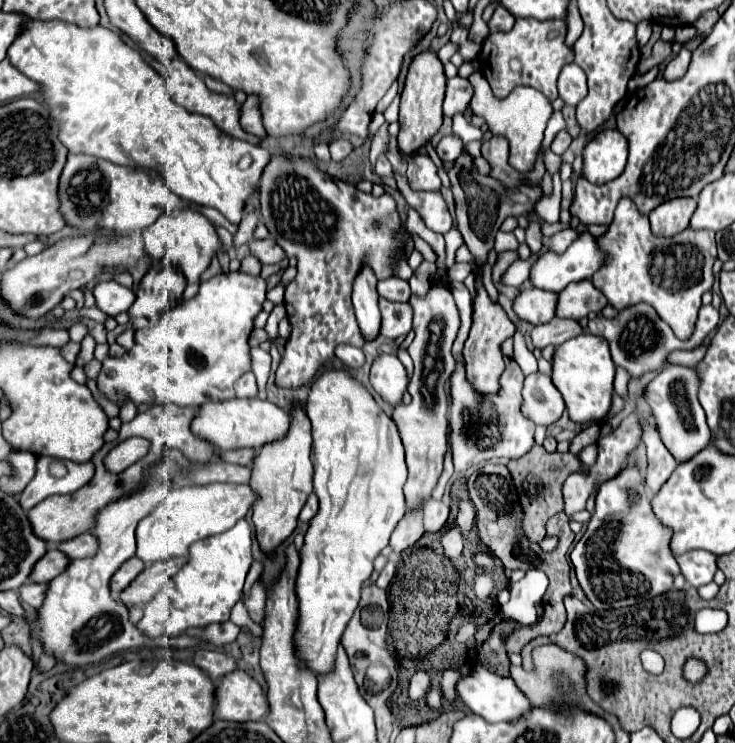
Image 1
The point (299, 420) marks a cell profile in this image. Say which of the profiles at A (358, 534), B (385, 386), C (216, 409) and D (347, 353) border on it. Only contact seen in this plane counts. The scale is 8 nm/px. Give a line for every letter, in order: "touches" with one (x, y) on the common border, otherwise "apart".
A: touches (310, 447)
B: apart
C: touches (283, 437)
D: apart

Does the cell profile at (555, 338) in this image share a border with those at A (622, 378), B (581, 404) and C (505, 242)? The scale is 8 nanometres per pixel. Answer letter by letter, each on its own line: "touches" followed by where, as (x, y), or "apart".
A: apart
B: touches (571, 337)
C: apart

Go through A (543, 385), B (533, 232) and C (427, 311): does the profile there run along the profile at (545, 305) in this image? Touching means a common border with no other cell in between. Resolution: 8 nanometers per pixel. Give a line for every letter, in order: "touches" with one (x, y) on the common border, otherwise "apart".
A: apart
B: apart
C: apart

